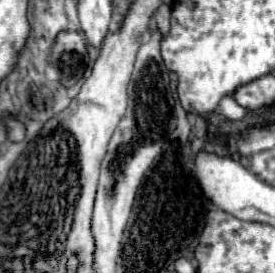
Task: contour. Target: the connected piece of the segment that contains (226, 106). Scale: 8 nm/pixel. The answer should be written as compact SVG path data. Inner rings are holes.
M225 97L219 103L219 113L227 115L233 121L239 121L239 119L243 119L247 115L247 107L241 107L233 97Z

